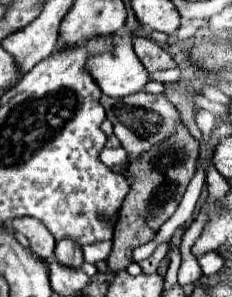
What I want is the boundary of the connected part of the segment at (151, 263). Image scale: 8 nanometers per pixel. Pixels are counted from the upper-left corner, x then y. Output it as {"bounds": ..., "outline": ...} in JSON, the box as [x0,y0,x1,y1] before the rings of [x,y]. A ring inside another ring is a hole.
{"bounds":[139,244,169,274],"outline":[[[161,244],[147,260],[143,260],[139,266],[143,268],[143,272],[145,274],[153,274],[153,272],[157,272],[157,268],[159,268],[159,262],[165,258],[165,254],[167,254],[167,250],[169,250],[169,244]]]}

